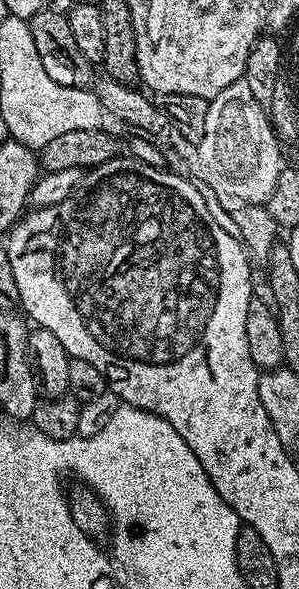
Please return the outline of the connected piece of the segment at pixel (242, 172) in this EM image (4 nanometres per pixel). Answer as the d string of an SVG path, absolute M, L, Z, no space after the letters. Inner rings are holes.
M243 80L236 84L228 84L224 92L220 92L214 98L210 99L208 108L208 121L204 124L204 140L198 143L198 166L202 174L201 181L207 182L227 203L235 204L239 202L243 207L248 204L264 204L272 196L276 188L276 180L280 180L283 167L283 145L278 141L274 134L273 124L271 122L267 107L256 100L252 88Z

